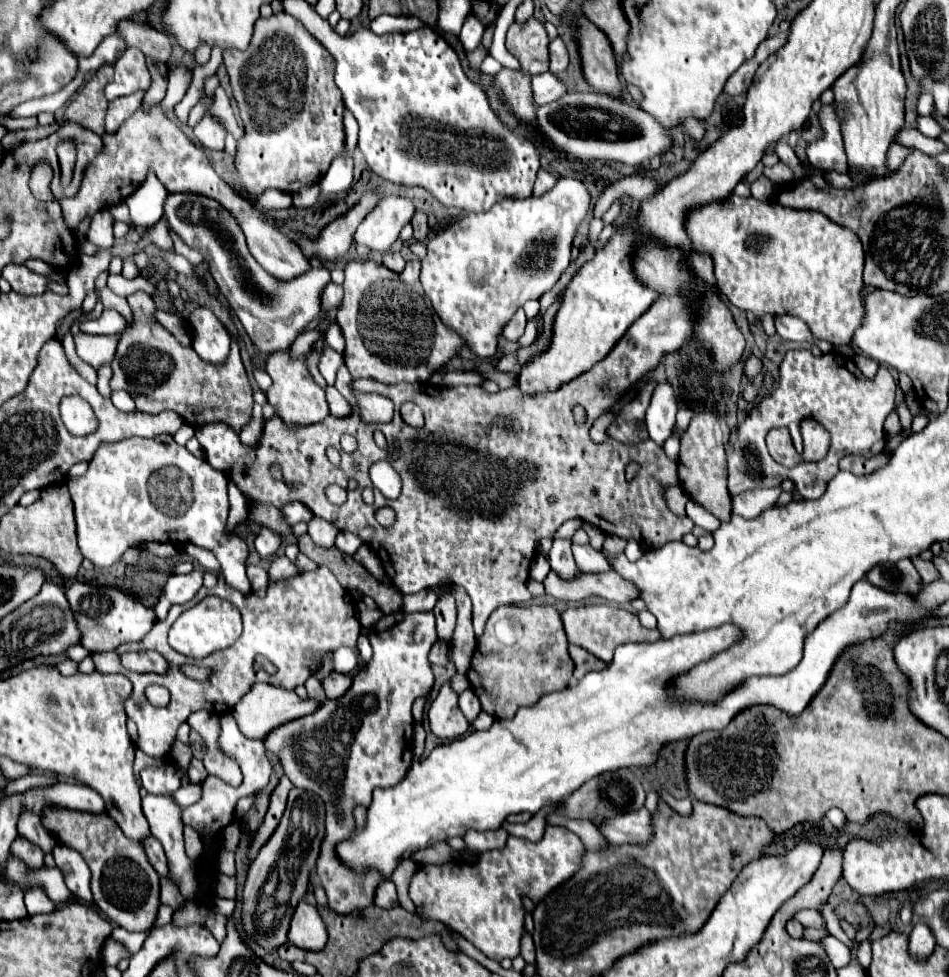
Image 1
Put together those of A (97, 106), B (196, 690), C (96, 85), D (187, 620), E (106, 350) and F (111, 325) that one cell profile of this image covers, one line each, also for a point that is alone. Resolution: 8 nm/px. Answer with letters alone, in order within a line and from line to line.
A C
B
D
E
F

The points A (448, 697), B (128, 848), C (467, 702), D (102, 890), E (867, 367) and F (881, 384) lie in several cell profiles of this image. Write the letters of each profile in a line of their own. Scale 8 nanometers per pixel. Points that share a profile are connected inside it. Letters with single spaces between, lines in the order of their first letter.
A
B D
C
E
F

